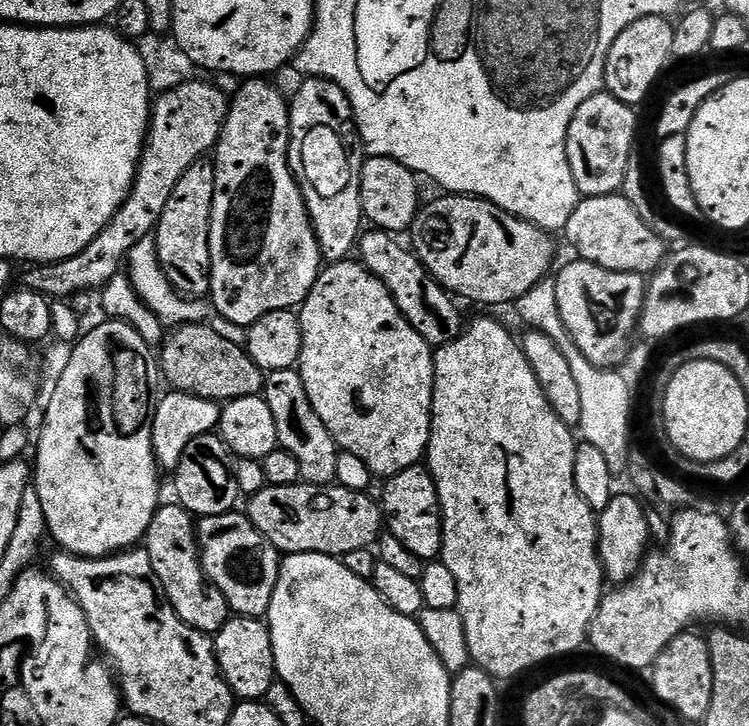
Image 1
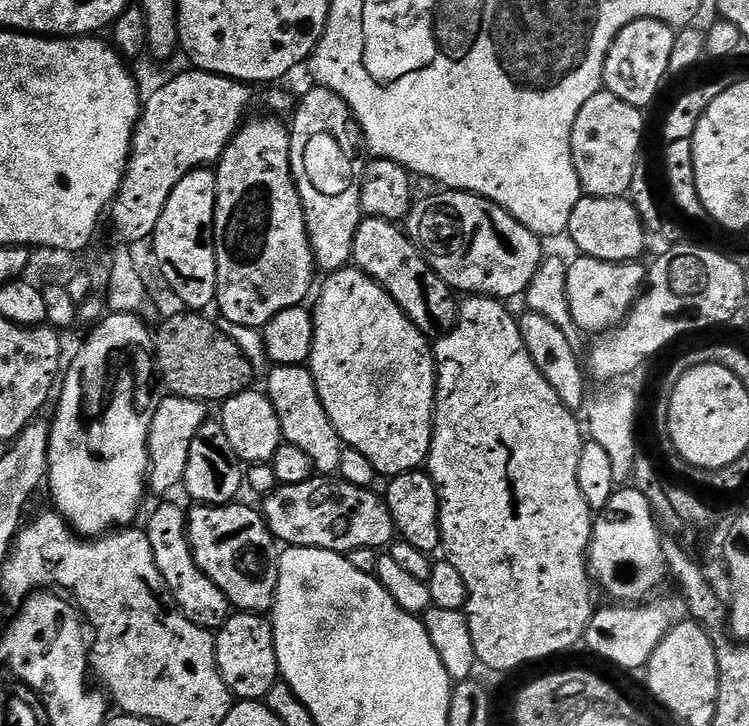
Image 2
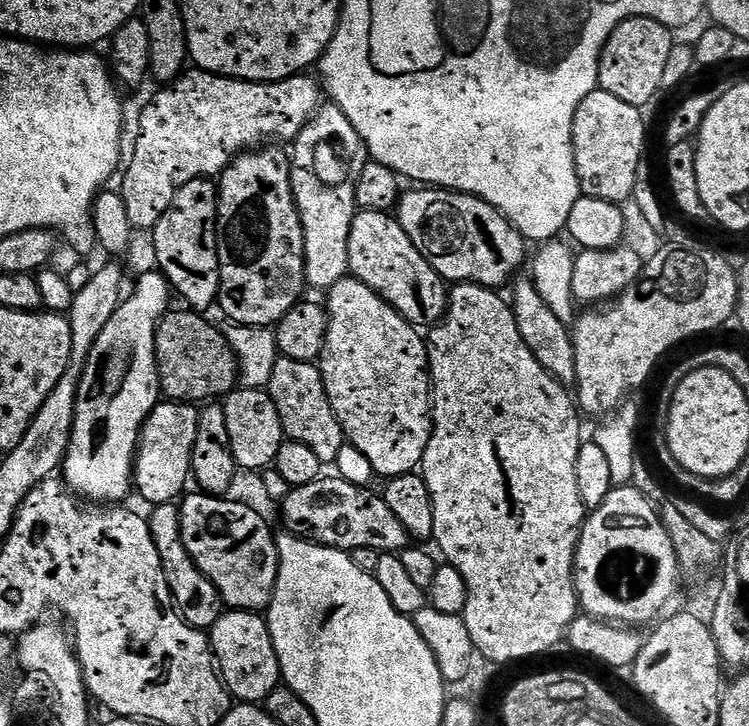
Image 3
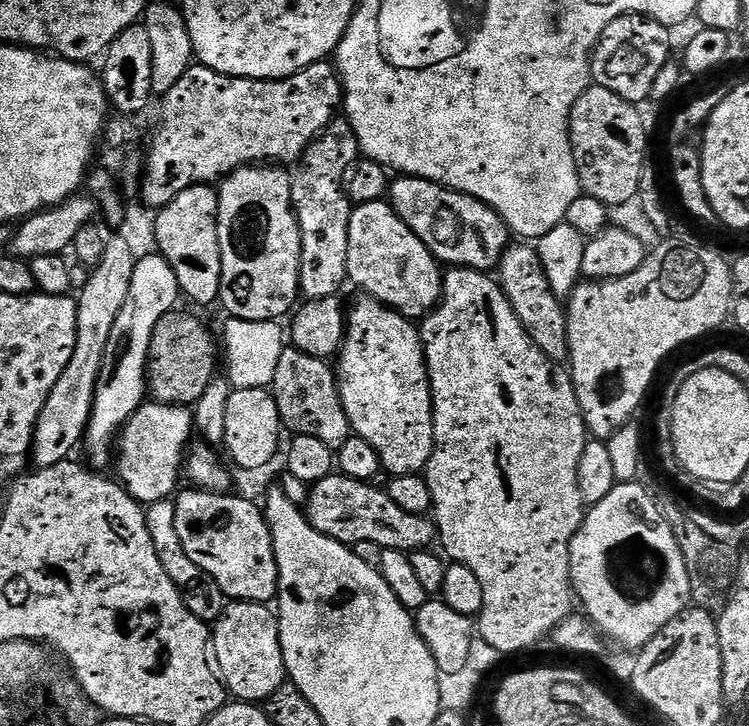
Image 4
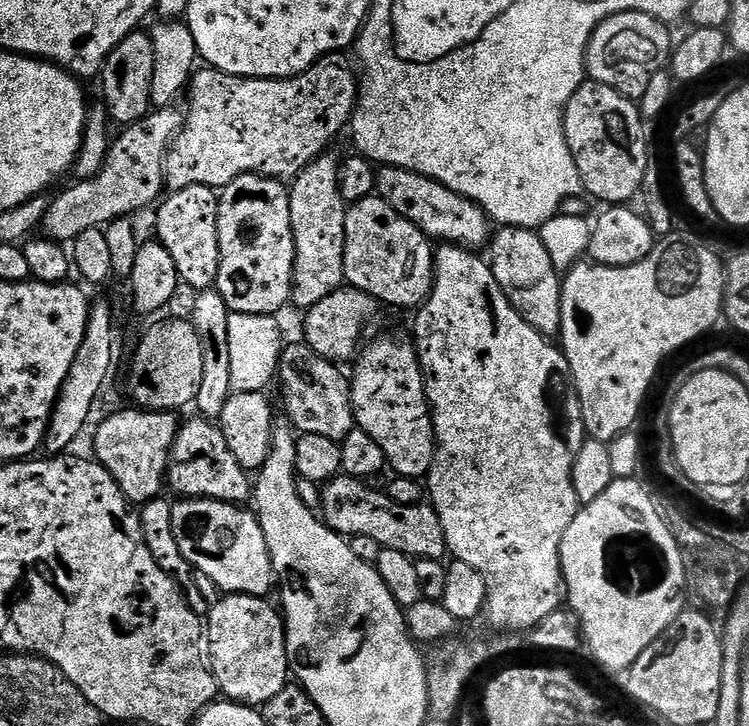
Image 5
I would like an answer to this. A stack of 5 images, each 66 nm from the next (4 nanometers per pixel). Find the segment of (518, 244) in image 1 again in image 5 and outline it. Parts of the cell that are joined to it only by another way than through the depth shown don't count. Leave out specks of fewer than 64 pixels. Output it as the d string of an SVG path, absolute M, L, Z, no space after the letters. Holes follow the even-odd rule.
M381 167L376 173L375 195L394 206L394 210L398 210L402 218L414 222L414 226L422 229L424 235L433 241L469 250L480 250L483 244L485 247L489 243L488 215L473 200L460 196L445 184L439 184L437 180L432 180L428 176L405 168Z

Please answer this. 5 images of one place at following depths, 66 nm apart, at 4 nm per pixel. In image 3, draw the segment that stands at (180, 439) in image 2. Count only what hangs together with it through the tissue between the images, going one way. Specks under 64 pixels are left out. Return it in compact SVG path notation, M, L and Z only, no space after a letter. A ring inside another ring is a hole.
M161 402L148 415L148 421L140 430L140 445L136 448L136 463L132 470L135 491L140 491L141 498L148 506L170 504L185 495L184 483L192 476L192 451L194 438L198 438L199 417L199 411L188 402Z

